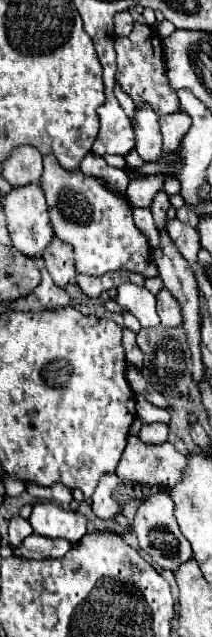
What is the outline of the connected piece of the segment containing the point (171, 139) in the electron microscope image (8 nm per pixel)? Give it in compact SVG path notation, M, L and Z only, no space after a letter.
M177 111L169 117L159 119L159 123L161 123L161 133L163 133L163 151L169 153L169 149L177 149L177 141L181 141L181 133L189 129L189 117Z

